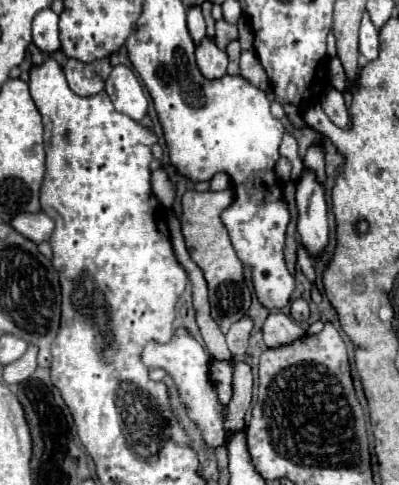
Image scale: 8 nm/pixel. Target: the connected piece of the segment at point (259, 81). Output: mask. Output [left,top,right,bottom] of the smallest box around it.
[240,51,270,91]

